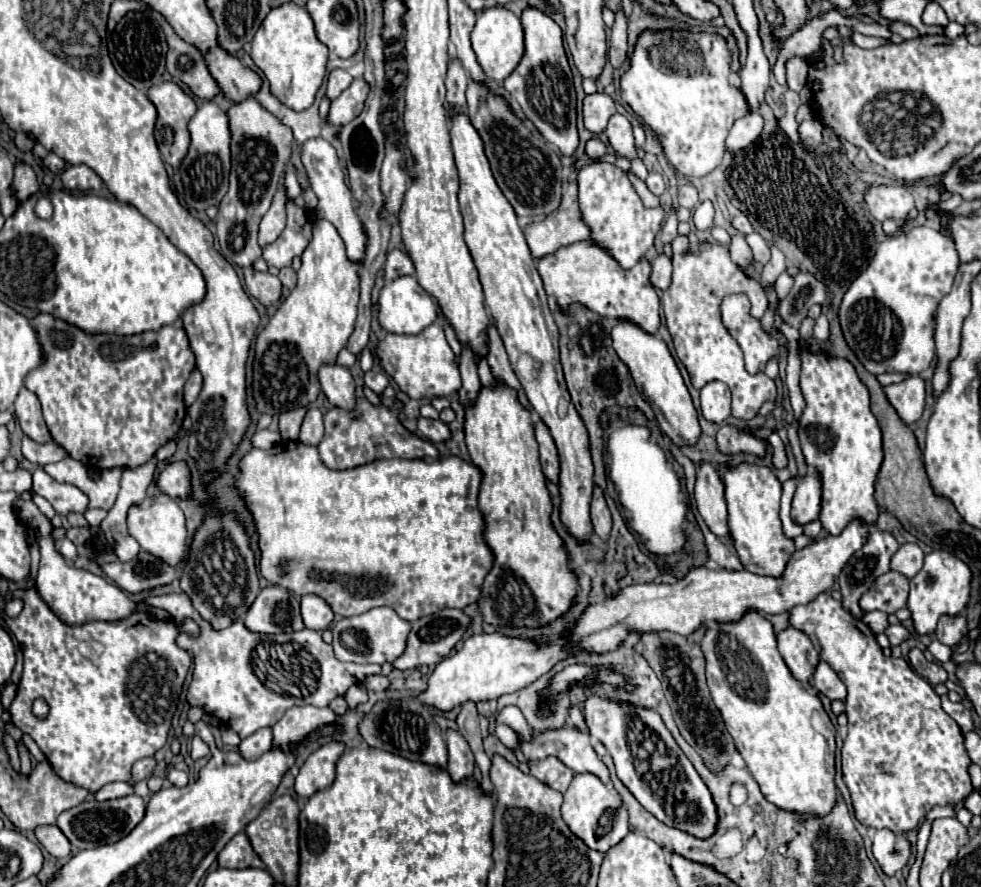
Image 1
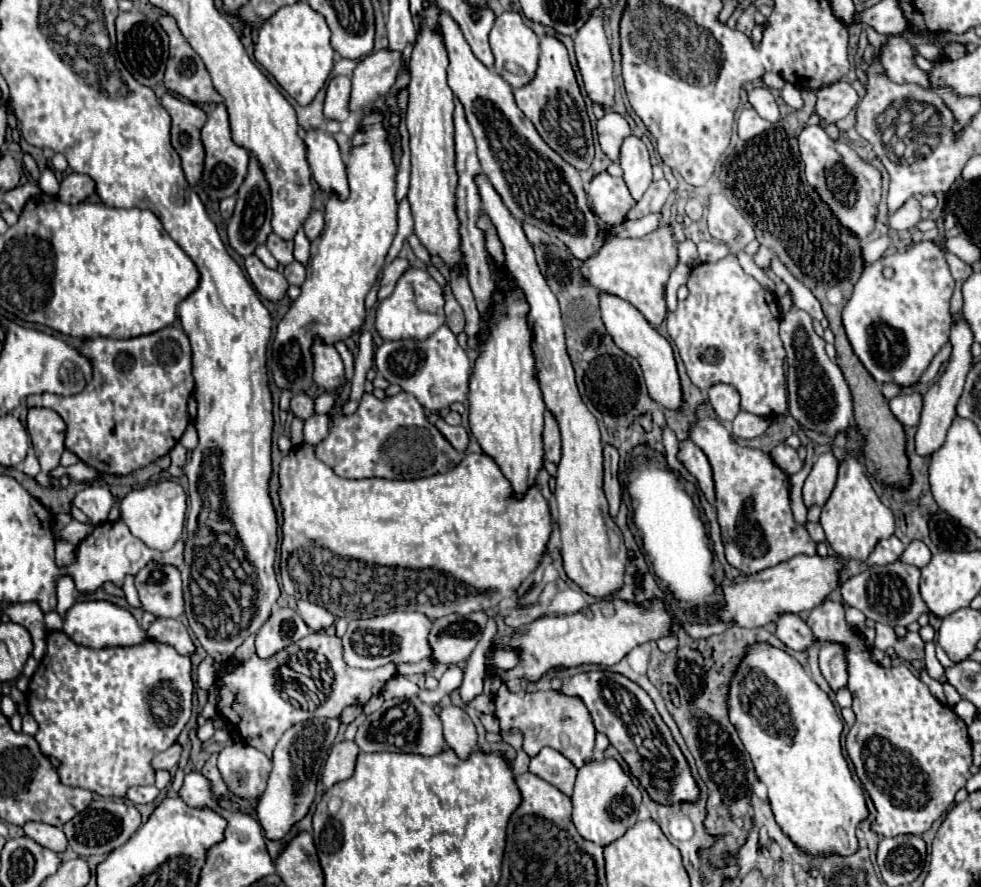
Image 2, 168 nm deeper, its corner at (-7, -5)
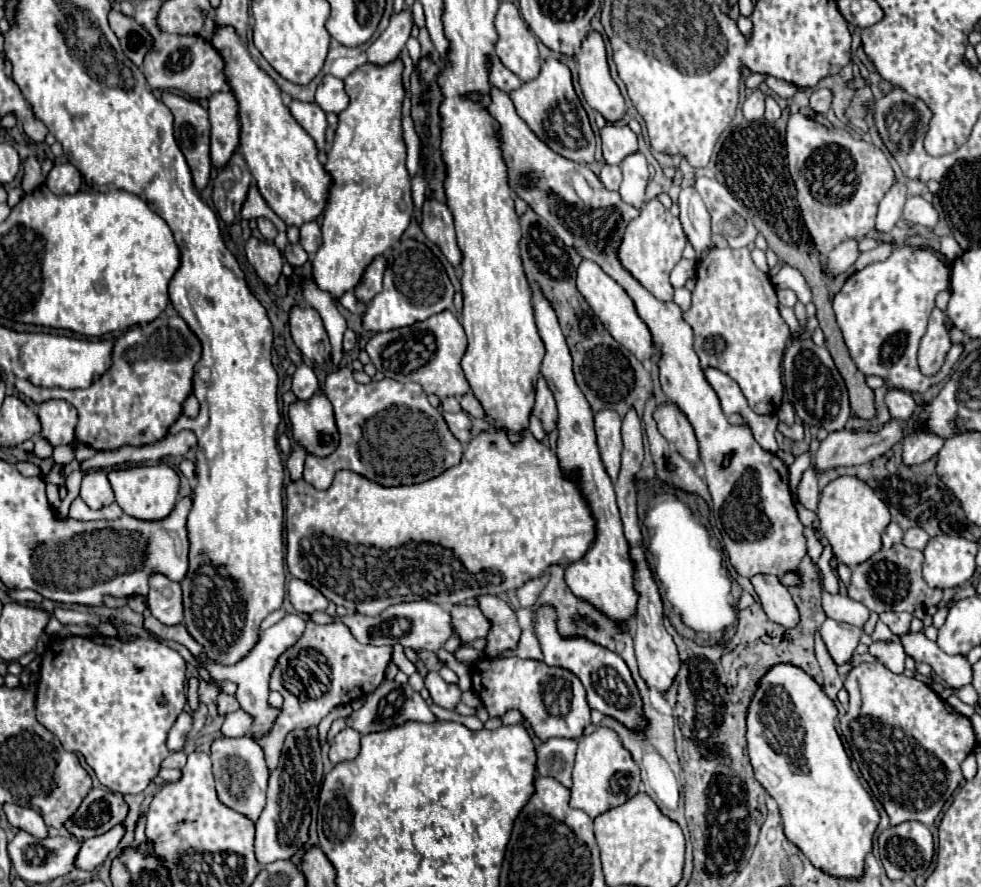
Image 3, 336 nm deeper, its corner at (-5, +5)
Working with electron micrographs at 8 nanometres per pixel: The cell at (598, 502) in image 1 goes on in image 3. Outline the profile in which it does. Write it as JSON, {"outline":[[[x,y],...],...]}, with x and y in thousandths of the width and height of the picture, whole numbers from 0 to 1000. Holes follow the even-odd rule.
{"outline":[[[611,462],[604,469],[607,474],[607,489],[609,489],[609,503],[613,510],[615,525],[623,541],[629,541],[631,534],[631,519],[633,519],[633,469],[627,462]]]}

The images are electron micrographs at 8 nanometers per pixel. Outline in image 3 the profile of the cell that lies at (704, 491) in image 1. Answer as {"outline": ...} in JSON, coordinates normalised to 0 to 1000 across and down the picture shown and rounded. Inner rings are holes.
{"outline":[[[676,453],[666,464],[666,471],[670,476],[670,483],[674,492],[684,498],[684,503],[702,521],[713,521],[713,503],[706,487],[706,480],[702,478],[700,469],[686,455]]]}

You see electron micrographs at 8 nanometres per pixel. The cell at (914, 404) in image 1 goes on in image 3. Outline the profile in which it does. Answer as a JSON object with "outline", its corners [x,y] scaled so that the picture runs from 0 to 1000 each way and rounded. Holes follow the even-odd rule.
{"outline":[[[906,440],[902,446],[902,455],[908,464],[910,471],[918,471],[918,474],[927,474],[935,460],[931,446],[923,440]]]}

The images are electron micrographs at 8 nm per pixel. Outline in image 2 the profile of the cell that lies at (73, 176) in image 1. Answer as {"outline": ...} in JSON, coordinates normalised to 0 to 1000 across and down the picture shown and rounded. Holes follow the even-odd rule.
{"outline":[[[72,194],[70,198],[64,201],[58,223],[66,225],[68,230],[78,230],[78,228],[85,228],[87,223],[91,223],[95,219],[97,219],[97,203],[89,196]]]}

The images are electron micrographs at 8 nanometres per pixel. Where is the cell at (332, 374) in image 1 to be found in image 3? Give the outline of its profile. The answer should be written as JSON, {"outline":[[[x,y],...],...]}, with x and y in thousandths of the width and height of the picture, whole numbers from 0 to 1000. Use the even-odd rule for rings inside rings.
{"outline":[[[299,345],[295,352],[295,370],[307,399],[321,410],[329,410],[337,399],[337,388],[323,349],[317,345]]]}

